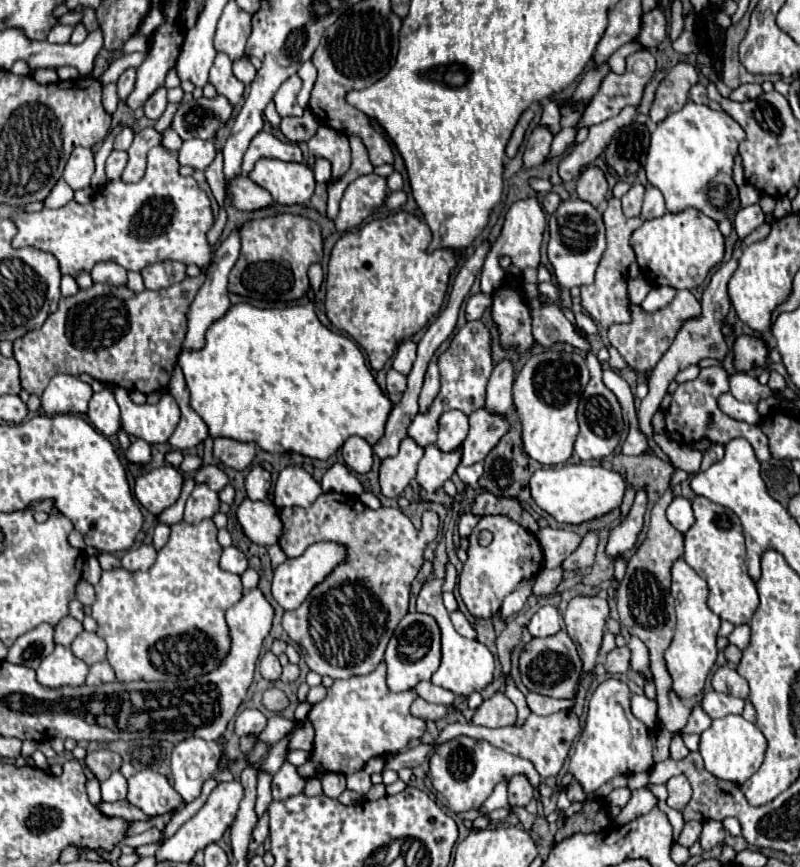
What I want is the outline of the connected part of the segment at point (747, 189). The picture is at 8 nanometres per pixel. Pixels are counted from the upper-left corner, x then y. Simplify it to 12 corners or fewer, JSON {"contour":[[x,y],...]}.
{"contour":[[749,183],[739,189],[742,208],[758,203],[760,192]]}

